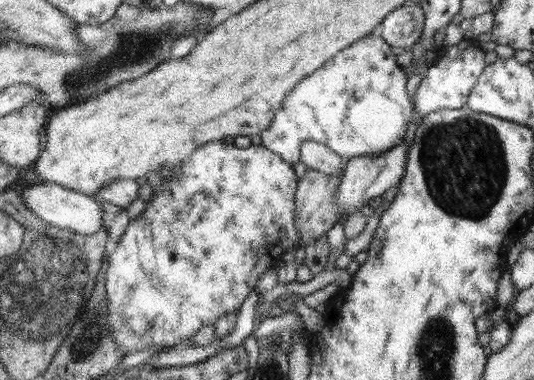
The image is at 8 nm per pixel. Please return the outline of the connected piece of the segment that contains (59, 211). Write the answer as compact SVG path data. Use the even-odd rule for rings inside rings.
M43 181L32 184L20 192L20 197L22 197L24 205L38 216L38 219L42 219L48 225L58 226L58 229L70 230L74 234L92 236L100 230L107 230L110 223L99 200L71 189L62 188L58 184L48 184Z

